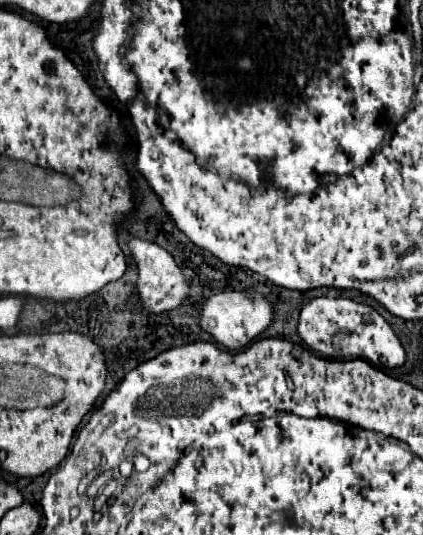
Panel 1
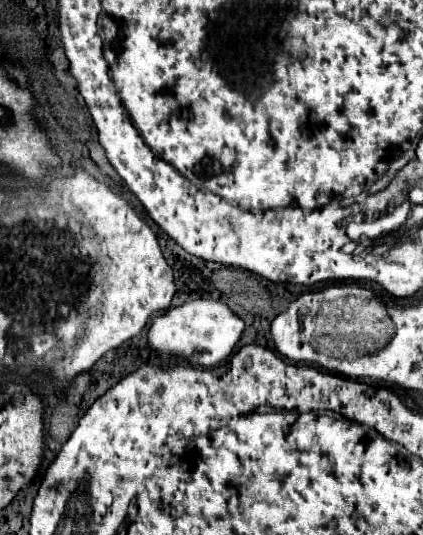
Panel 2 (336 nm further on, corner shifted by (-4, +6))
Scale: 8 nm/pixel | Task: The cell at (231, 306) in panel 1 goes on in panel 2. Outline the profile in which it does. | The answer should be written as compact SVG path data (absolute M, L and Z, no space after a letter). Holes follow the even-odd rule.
M191 300L153 320L149 328L149 346L163 356L181 358L191 366L211 368L229 358L243 330L245 322L227 304L217 300Z

